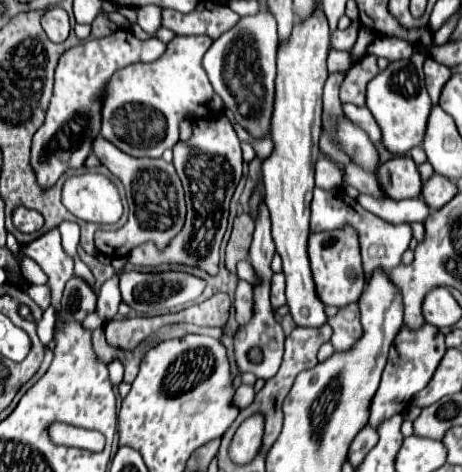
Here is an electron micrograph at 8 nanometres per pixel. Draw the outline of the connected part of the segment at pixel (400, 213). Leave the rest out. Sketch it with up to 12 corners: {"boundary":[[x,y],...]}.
{"boundary":[[371,195],[357,199],[367,211],[391,223],[425,221],[421,197],[393,201]]}

